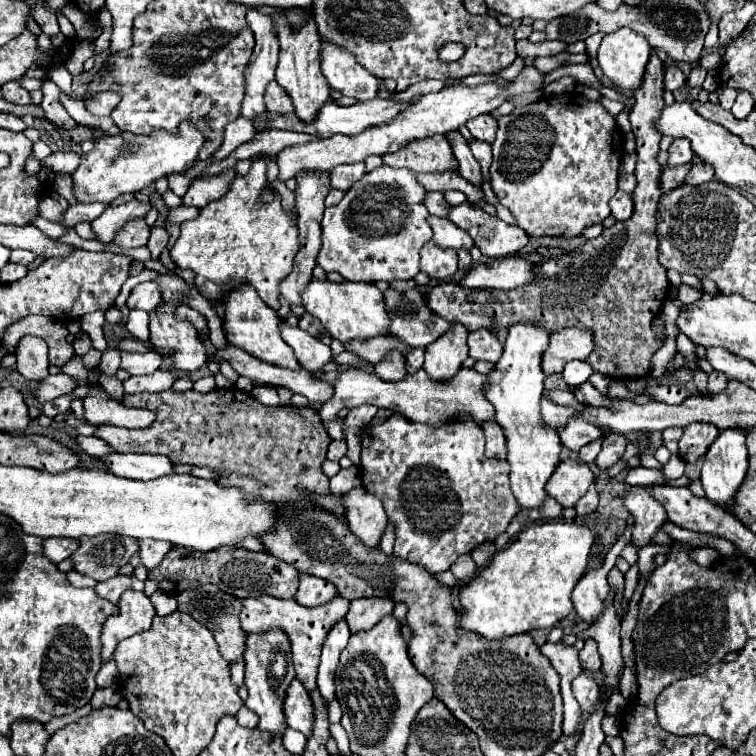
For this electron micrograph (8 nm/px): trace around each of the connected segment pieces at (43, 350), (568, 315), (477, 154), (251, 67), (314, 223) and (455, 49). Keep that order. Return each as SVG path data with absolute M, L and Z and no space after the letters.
M24 336L16 346L16 370L28 378L38 382L48 376L48 346L42 338Z
M652 50L640 90L636 90L636 94L634 94L636 106L630 112L630 124L632 124L632 132L636 136L636 154L638 154L638 162L636 162L636 170L634 170L638 184L632 192L632 200L634 200L632 218L626 222L616 222L614 226L606 228L598 238L586 240L580 248L576 248L564 256L538 262L538 266L534 266L536 282L532 282L532 284L524 284L520 288L506 290L506 292L502 292L502 290L464 290L462 286L450 284L450 282L434 286L430 290L430 294L426 294L426 302L438 316L446 318L448 322L462 322L470 332L474 332L478 328L494 330L496 326L492 326L492 324L496 324L496 322L498 322L498 326L504 328L504 326L512 326L520 320L536 322L550 334L560 332L564 328L584 328L584 330L590 330L594 336L594 350L586 358L586 362L592 366L594 372L600 372L604 376L624 380L624 382L648 376L650 360L652 360L654 352L662 346L662 340L656 338L656 334L650 328L650 322L654 320L656 312L660 312L660 306L666 302L668 286L670 286L670 282L666 278L666 270L658 262L658 236L656 236L656 208L658 208L658 198L662 196L662 192L660 192L662 166L658 164L656 156L660 150L658 142L662 136L656 134L656 128L652 126L652 122L656 120L656 110L660 110L660 106L664 104L664 100L662 100L662 94L664 94L662 68L664 68L662 60L658 58L656 50Z
M472 138L472 140L470 140L470 150L472 150L474 158L480 162L482 172L484 172L484 176L486 176L486 184L488 184L488 166L490 166L490 162L492 162L492 148L490 148L490 144Z
M250 8L248 24L254 32L256 46L250 56L250 62L244 70L246 78L246 92L242 100L242 116L252 120L254 114L264 112L264 88L270 80L274 80L274 70L278 64L278 36L274 30L272 16L260 14L258 10Z
M304 170L296 174L298 188L294 190L296 196L296 210L298 210L298 228L300 228L300 250L294 256L292 272L280 282L280 294L288 300L288 304L300 304L300 290L312 280L312 270L316 266L316 258L322 246L322 214L324 214L324 198L330 192L330 172L316 172L316 170Z
M446 44L440 50L440 60L452 62L452 60L458 60L462 54L464 54L464 46L462 44Z

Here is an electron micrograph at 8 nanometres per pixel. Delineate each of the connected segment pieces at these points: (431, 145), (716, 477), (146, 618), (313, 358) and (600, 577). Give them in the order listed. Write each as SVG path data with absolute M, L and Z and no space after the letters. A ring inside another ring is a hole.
M444 136L424 138L420 142L410 142L396 154L386 154L384 164L392 168L408 168L412 172L446 172L458 170L456 158L452 158L452 148Z
M726 428L720 432L720 436L714 440L714 444L708 448L702 464L702 484L706 490L706 498L716 502L718 506L724 506L724 510L732 510L732 498L744 480L744 474L748 470L748 450L746 450L746 432L742 428Z
M126 590L118 602L120 614L110 616L102 630L102 660L112 660L112 652L120 640L138 634L140 630L148 630L152 626L152 618L156 610L150 598L144 592Z
M282 320L280 322L280 334L282 334L282 340L294 350L300 366L306 368L308 372L318 374L320 368L330 362L330 356L332 356L330 346L312 338L302 328L290 326L286 320Z
M633 524L627 526L624 533L606 554L602 567L598 570L586 570L586 574L578 580L576 588L572 590L572 602L574 602L574 608L580 620L586 620L592 624L596 614L600 614L604 606L604 598L610 590L607 580L608 573L616 564L620 552L626 544L631 542L632 528L634 528Z

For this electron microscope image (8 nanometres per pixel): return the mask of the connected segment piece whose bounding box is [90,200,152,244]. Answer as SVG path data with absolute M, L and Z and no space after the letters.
M138 200L120 204L120 206L108 206L92 224L92 230L96 234L96 240L102 244L110 244L116 230L120 230L120 226L124 226L126 222L134 220L134 218L144 218L148 212L152 210L152 204L144 204Z

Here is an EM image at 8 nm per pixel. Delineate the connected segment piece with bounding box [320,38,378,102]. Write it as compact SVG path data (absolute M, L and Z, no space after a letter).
M320 38L320 68L332 90L354 96L358 102L376 98L378 78L360 66L354 54L324 38Z

